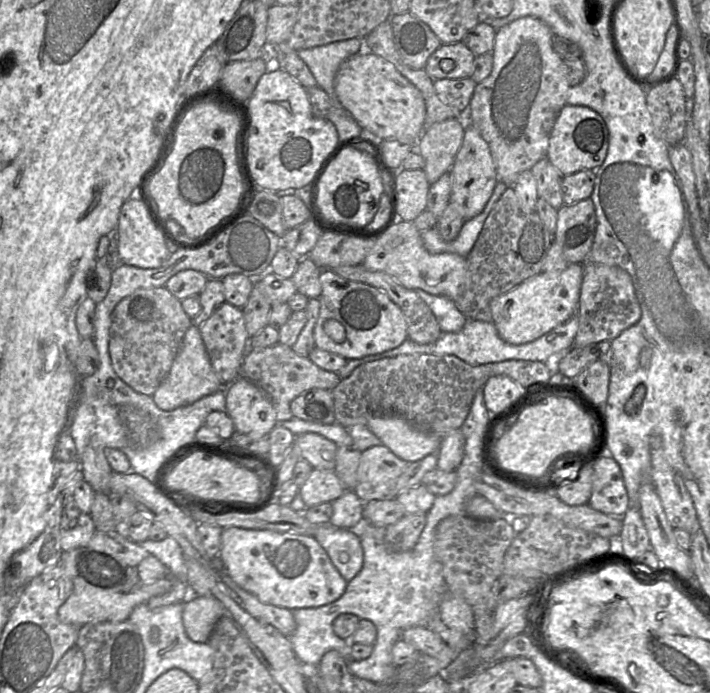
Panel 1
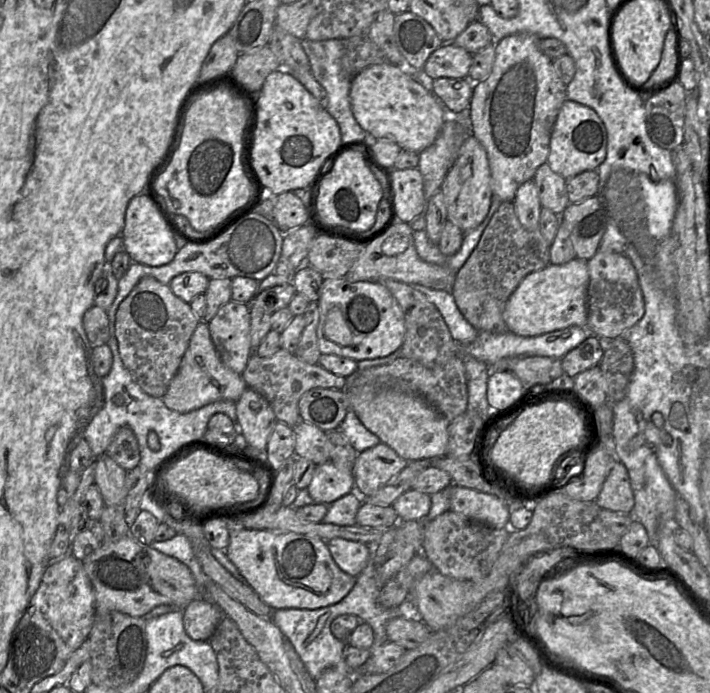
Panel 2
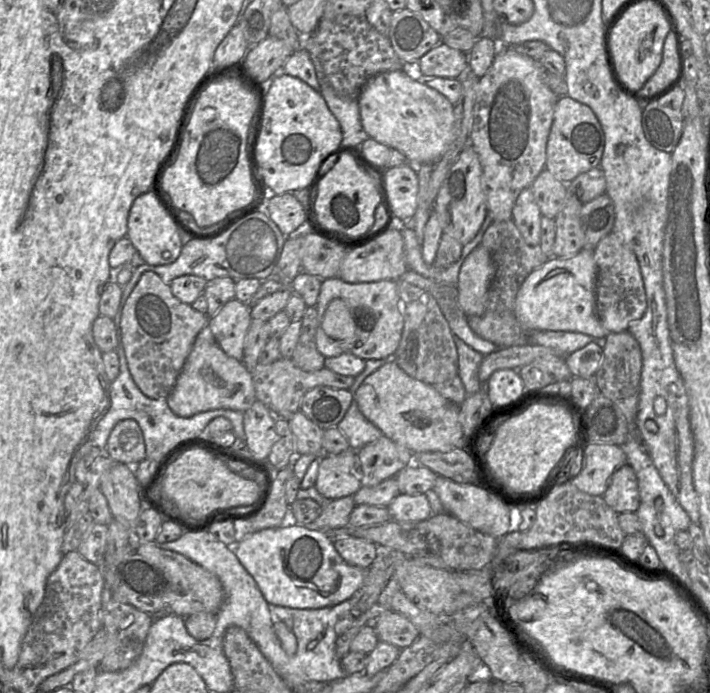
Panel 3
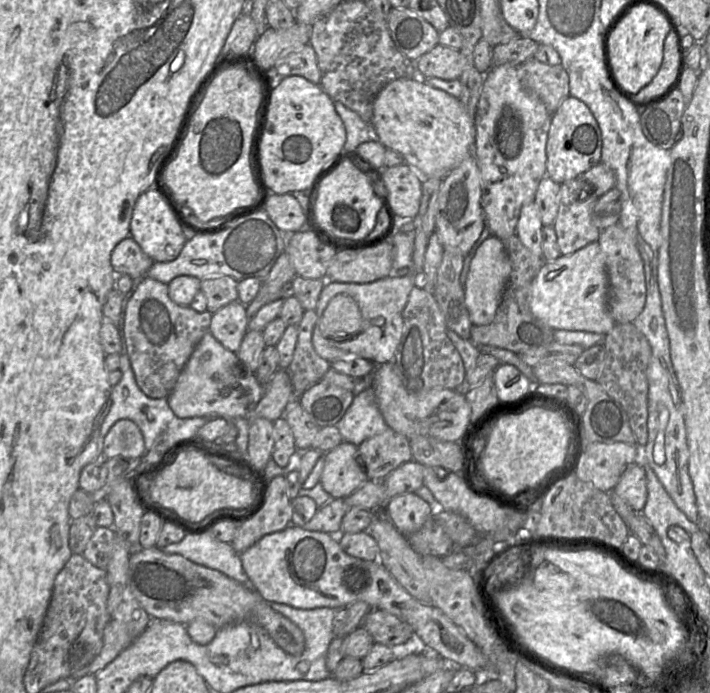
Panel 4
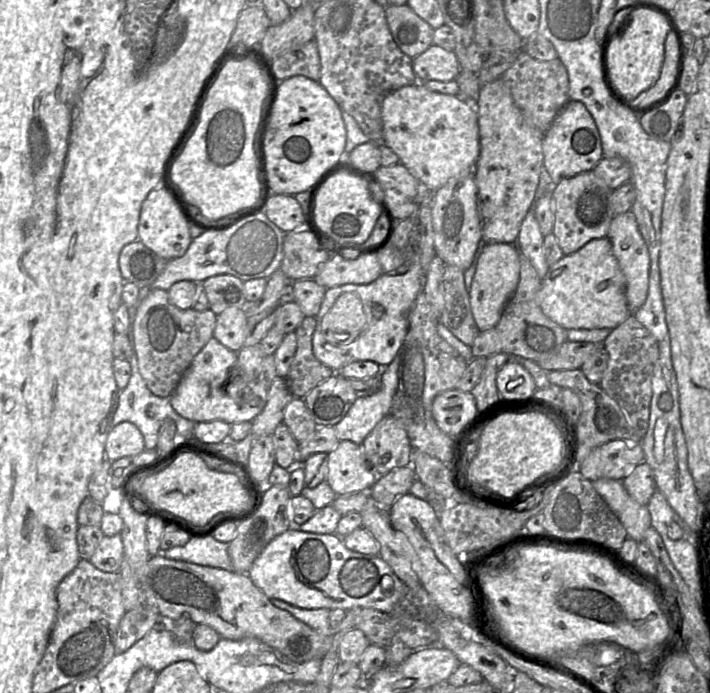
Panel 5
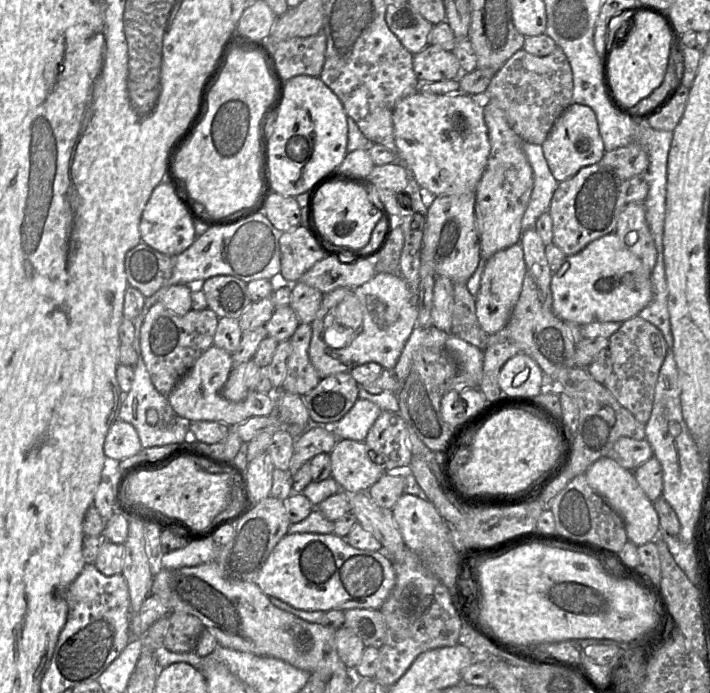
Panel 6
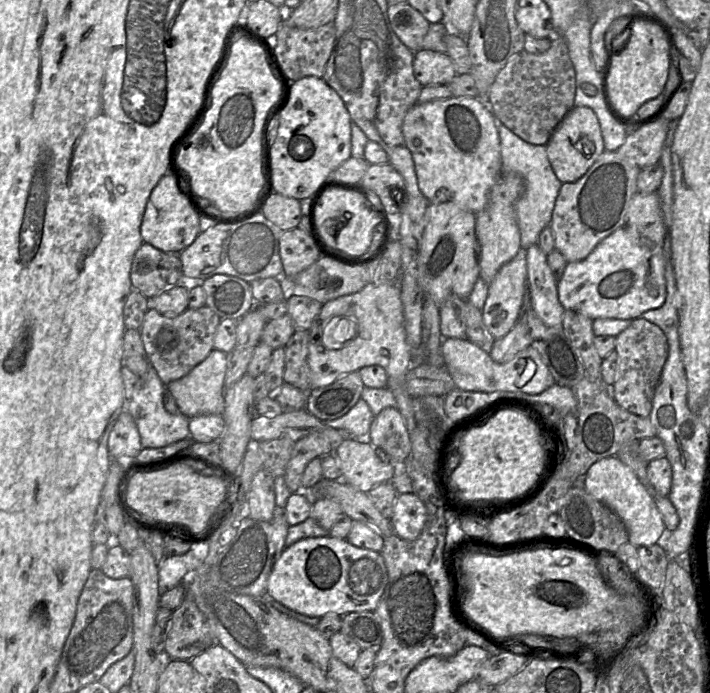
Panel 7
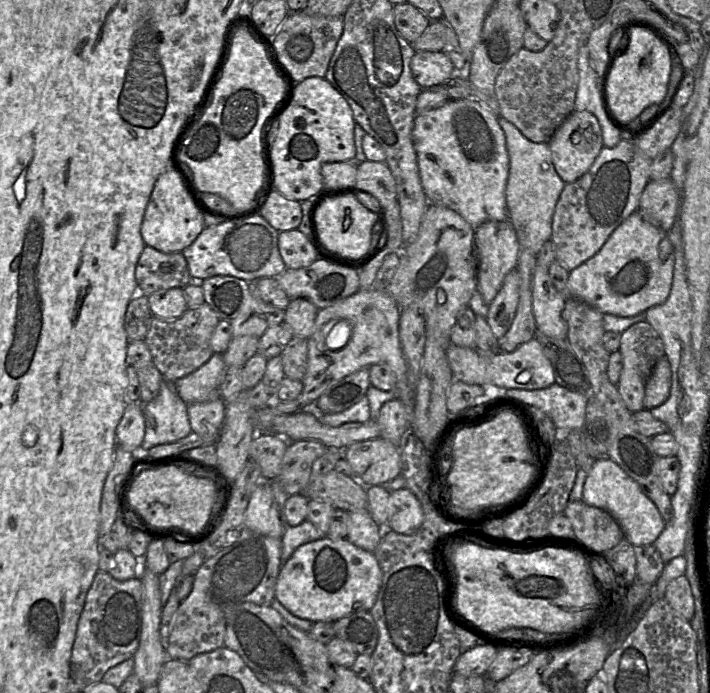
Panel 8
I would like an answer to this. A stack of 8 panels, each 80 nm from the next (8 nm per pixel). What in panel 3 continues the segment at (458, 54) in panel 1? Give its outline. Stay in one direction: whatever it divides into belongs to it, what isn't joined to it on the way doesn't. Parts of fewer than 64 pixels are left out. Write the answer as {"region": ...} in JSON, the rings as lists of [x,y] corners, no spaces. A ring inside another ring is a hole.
{"region":[[[440,42],[419,60],[421,73],[426,78],[459,78],[468,68],[468,53]]]}

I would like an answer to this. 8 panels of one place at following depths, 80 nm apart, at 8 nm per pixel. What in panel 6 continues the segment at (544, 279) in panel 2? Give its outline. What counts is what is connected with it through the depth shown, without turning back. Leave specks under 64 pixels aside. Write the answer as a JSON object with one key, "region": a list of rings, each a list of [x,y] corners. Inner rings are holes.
{"region":[[[611,232],[593,240],[580,252],[566,256],[561,268],[552,275],[552,311],[564,322],[578,325],[594,321],[624,322],[653,300],[651,273]]]}

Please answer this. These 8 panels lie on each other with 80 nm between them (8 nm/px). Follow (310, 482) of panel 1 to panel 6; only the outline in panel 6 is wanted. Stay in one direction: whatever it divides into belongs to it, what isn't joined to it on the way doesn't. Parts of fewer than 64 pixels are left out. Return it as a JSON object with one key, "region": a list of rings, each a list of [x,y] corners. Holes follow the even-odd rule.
{"region":[[[338,439],[329,456],[331,478],[347,493],[367,492],[385,474],[371,460],[364,442]]]}

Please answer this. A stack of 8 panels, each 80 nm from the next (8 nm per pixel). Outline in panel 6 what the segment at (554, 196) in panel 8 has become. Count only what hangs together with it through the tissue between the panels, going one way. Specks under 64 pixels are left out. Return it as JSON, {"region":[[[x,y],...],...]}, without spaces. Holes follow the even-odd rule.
{"region":[[[524,141],[522,147],[534,173],[532,194],[522,218],[523,234],[523,231],[535,228],[537,219],[549,211],[552,197],[559,182],[548,166],[541,145]]]}

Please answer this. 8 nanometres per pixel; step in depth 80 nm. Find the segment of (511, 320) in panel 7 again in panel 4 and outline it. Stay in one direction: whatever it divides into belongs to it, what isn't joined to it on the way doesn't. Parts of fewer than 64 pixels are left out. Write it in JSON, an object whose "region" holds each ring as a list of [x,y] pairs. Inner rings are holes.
{"region":[[[489,236],[472,258],[464,285],[465,305],[473,325],[488,325],[494,320],[511,271],[511,263],[503,241],[495,236]]]}

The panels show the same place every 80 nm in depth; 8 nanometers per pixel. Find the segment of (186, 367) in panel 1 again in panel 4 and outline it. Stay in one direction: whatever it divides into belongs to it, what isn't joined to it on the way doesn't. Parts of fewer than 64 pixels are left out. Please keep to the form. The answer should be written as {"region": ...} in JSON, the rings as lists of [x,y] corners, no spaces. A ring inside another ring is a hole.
{"region":[[[209,330],[205,333],[199,344],[183,368],[178,380],[167,397],[168,404],[174,414],[179,418],[253,418],[253,412],[264,395],[264,386],[258,381],[255,373],[245,368],[238,358],[237,352],[226,349]]]}

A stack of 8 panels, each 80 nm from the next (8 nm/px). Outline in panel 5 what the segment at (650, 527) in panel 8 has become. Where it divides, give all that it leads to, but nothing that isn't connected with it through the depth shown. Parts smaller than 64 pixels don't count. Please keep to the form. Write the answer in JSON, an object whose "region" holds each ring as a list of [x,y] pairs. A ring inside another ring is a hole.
{"region":[[[600,478],[592,483],[623,524],[628,538],[638,543],[643,542],[646,530],[651,527],[651,516],[647,506],[636,502],[628,494],[621,480]]]}

